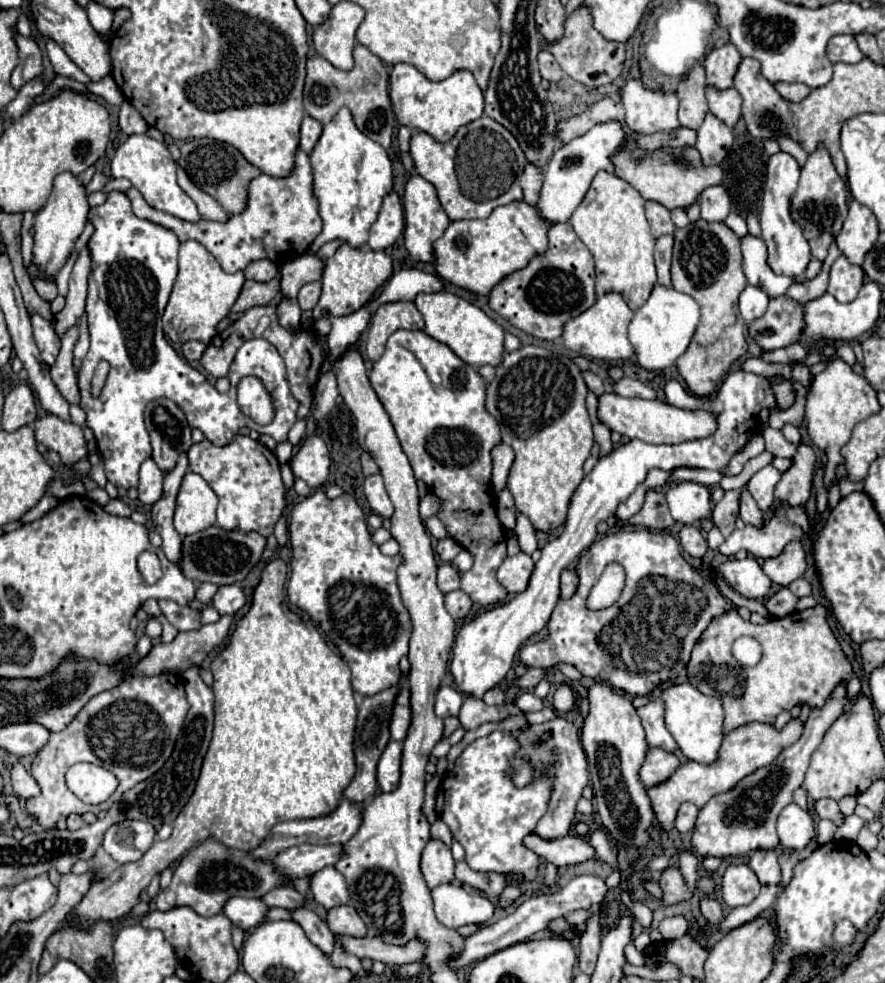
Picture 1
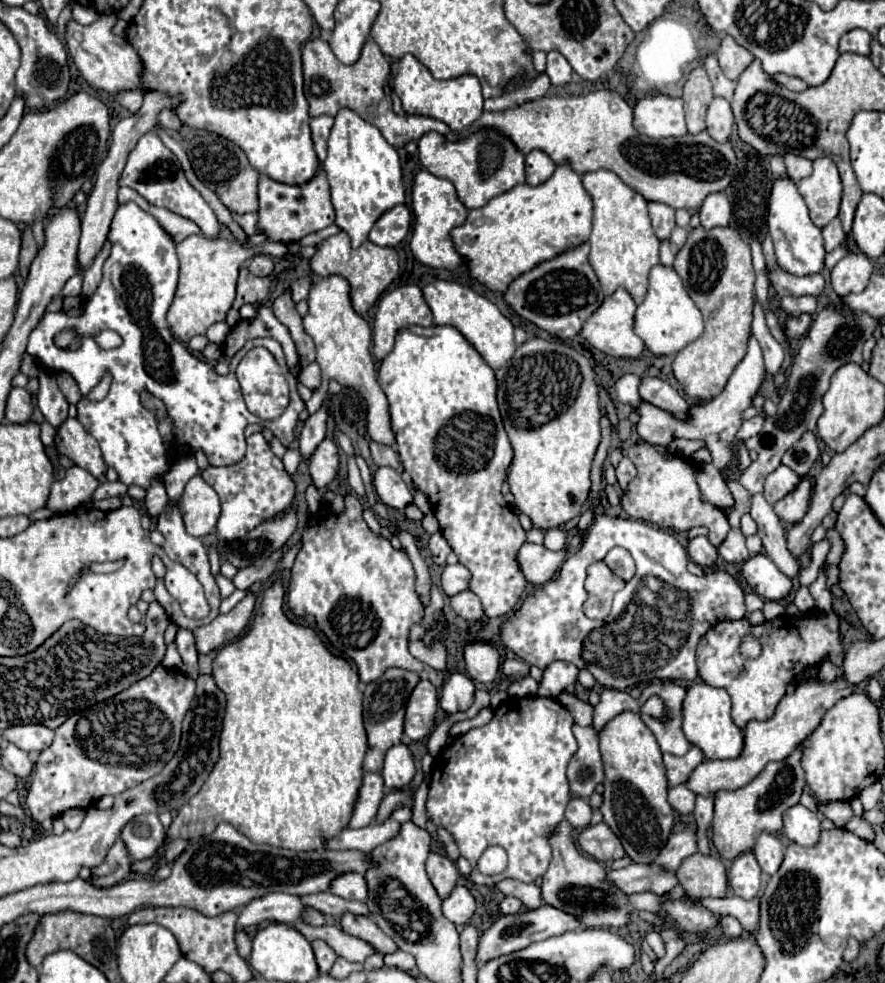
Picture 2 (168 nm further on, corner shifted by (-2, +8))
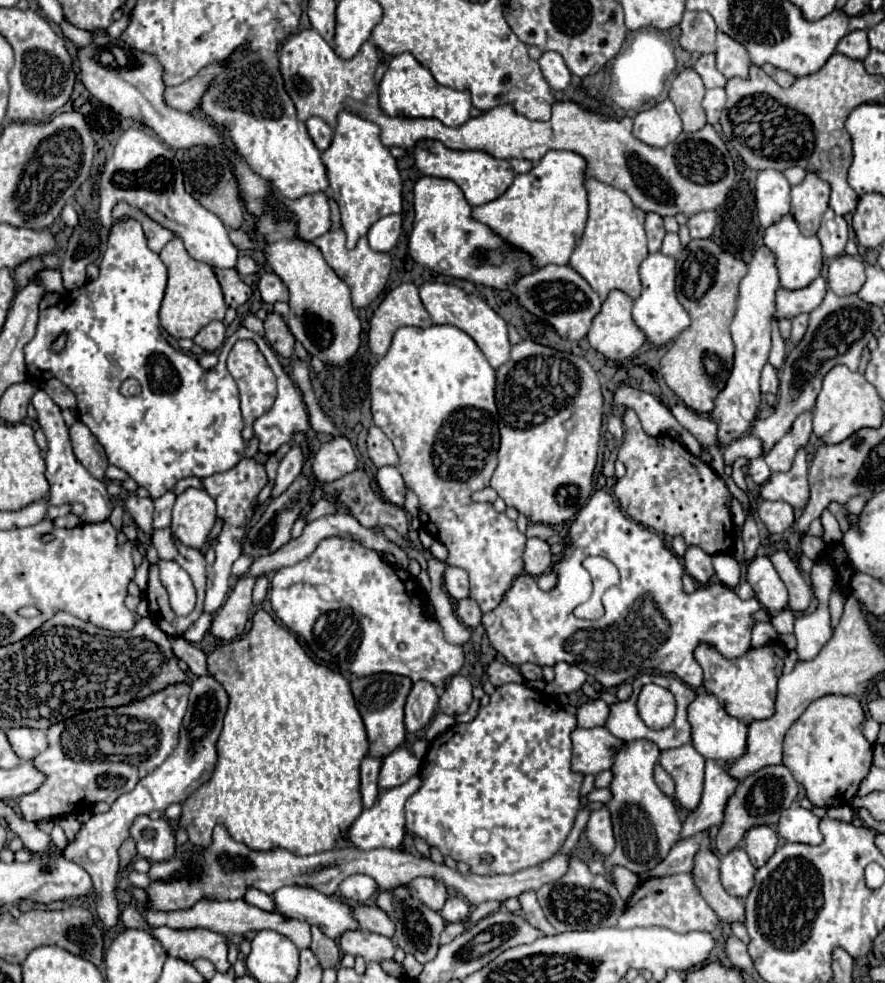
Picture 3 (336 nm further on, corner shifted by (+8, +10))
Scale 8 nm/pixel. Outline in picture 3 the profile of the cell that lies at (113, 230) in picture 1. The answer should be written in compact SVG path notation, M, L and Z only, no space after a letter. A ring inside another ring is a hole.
M123 218L113 224L99 268L101 274L95 282L83 284L81 288L69 292L69 296L63 296L59 304L49 306L39 314L37 334L25 346L25 364L33 380L49 380L49 376L55 376L71 388L71 392L77 396L79 420L89 426L89 430L103 444L109 464L125 470L139 486L149 490L153 500L169 492L175 482L185 476L207 478L217 472L231 470L243 458L243 418L239 410L239 390L225 366L225 358L237 340L253 340L269 360L269 364L273 360L271 370L279 382L279 404L273 404L273 408L253 424L253 436L259 440L259 452L273 454L281 444L287 444L293 434L305 432L309 428L309 416L299 388L291 382L269 344L257 332L239 328L231 338L227 338L227 344L223 344L219 354L219 364L211 370L201 368L197 358L185 356L183 352L171 348L171 344L161 336L159 306L167 284L167 268L161 262L159 254L147 248L145 234L137 220ZM61 334L67 334L65 348L61 352L53 352L51 346ZM125 378L139 380L143 392L133 398L121 396L119 384Z

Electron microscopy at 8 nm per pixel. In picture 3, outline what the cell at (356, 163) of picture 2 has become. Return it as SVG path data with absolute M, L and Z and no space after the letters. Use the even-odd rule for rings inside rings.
M347 110L339 112L331 146L323 152L323 162L329 172L329 188L341 208L341 224L347 232L347 248L351 250L361 236L383 216L403 210L403 180L391 152L381 144L379 126L363 120Z

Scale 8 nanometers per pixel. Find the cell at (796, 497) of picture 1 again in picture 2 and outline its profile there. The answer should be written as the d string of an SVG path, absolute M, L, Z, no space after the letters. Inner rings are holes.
M801 476L799 486L795 486L795 490L791 490L791 494L787 494L787 498L781 498L779 502L775 502L773 510L777 512L777 516L783 522L795 524L805 516L809 498L811 498L811 480L809 480L809 476Z

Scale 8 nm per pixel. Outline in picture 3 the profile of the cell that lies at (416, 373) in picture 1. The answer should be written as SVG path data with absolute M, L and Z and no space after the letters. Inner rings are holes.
M455 326L431 328L399 328L393 336L389 352L379 358L369 378L371 414L373 422L391 438L397 454L405 484L421 500L419 520L435 540L441 540L447 550L449 566L467 570L471 582L471 598L479 604L481 612L499 606L505 592L511 588L517 574L523 572L525 534L507 516L495 512L493 504L473 502L471 494L489 486L497 468L499 428L495 404L495 368L487 362L475 340Z

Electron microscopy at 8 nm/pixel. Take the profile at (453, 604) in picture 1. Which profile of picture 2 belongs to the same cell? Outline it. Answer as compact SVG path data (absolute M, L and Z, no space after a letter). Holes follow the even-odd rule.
M463 590L455 596L451 596L451 608L465 620L477 620L483 614L481 600L471 590Z

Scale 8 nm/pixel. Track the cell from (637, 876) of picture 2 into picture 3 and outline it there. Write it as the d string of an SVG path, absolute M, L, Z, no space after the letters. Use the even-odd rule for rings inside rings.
M707 830L697 832L691 838L681 838L661 864L657 864L649 874L639 876L639 878L645 880L645 878L655 878L655 876L671 876L671 874L679 874L679 872L691 872L693 858L699 852L699 846L703 844L703 840L707 840L707 838L709 838Z

